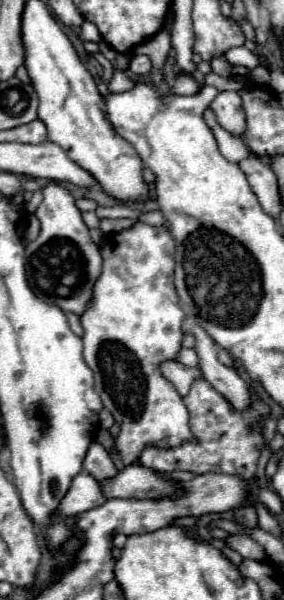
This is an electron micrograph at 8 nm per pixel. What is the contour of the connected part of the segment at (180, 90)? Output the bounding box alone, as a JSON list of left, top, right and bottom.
[172,75,200,95]

